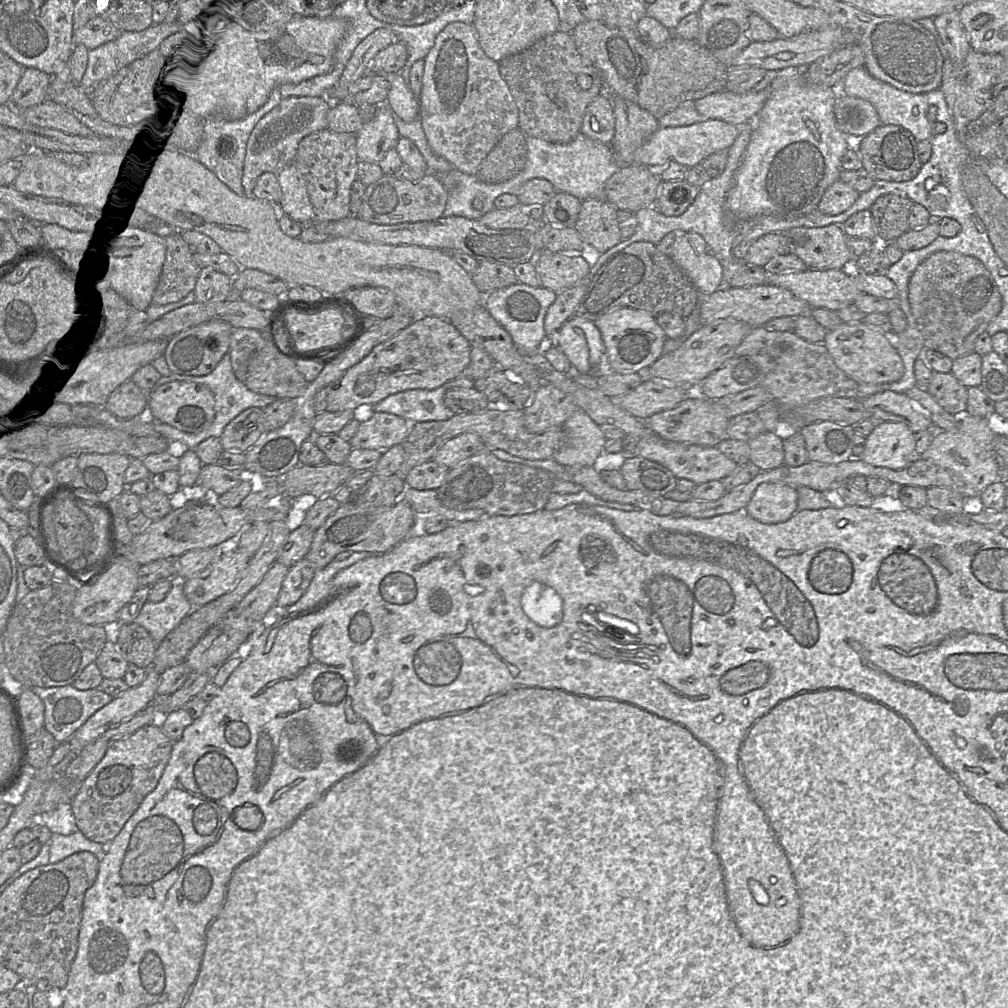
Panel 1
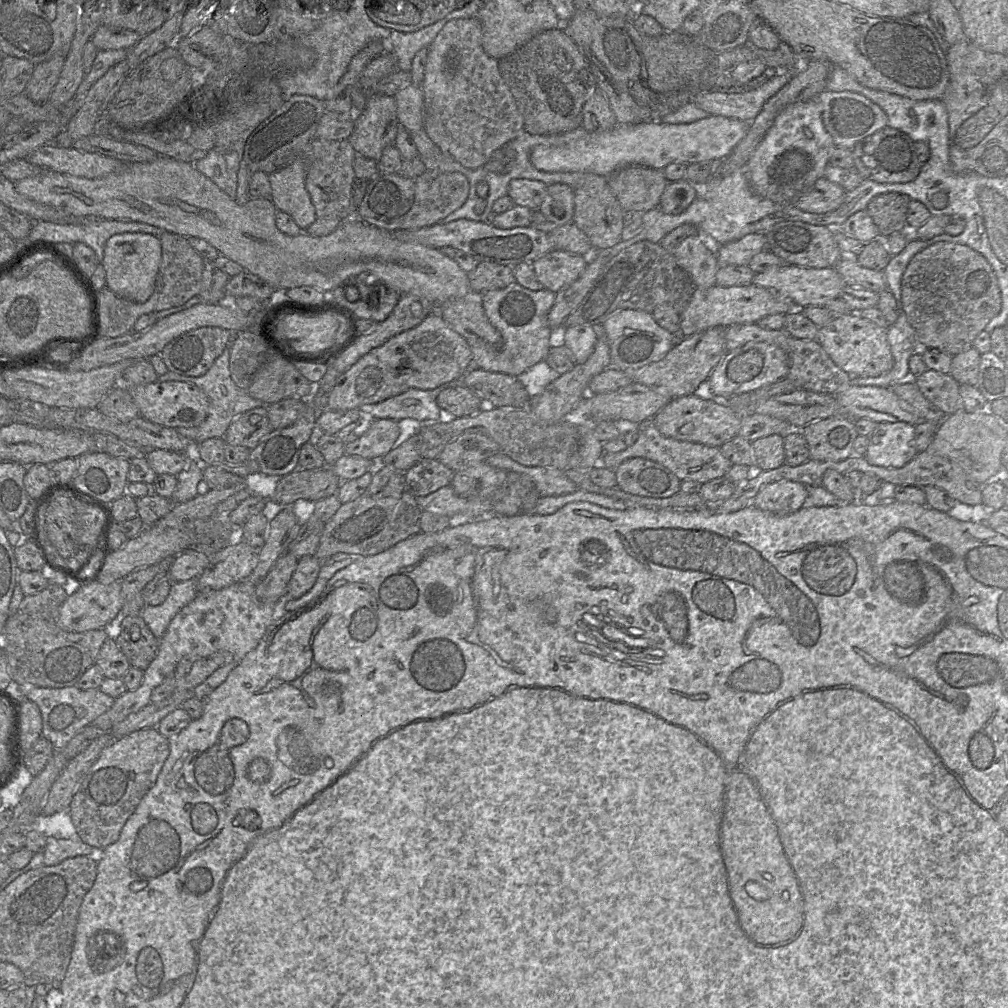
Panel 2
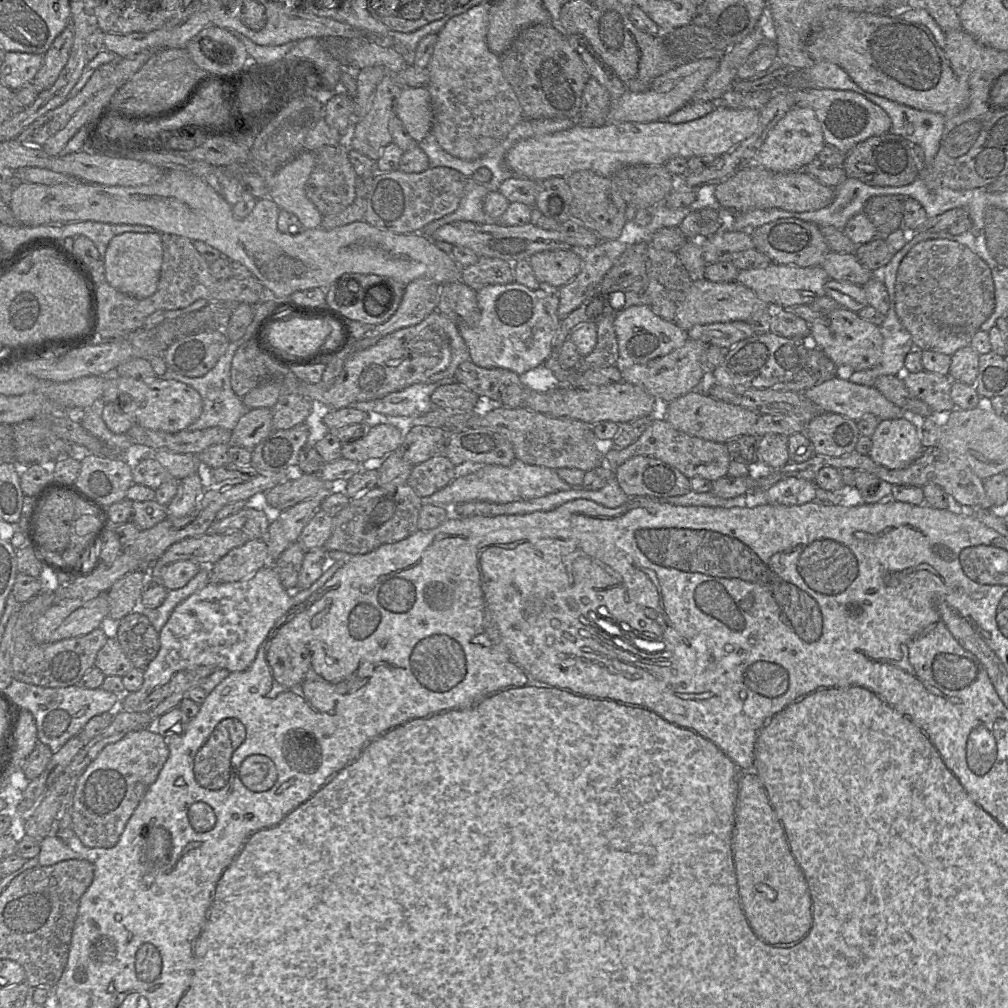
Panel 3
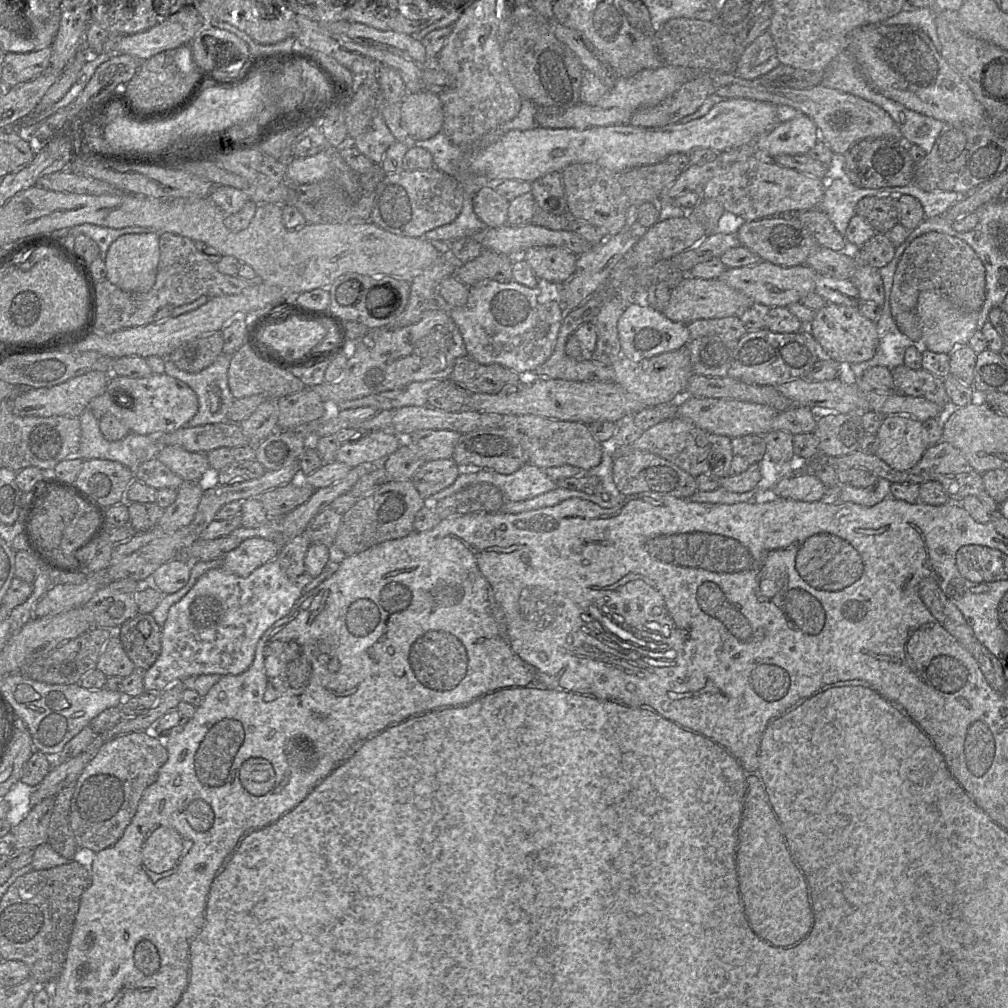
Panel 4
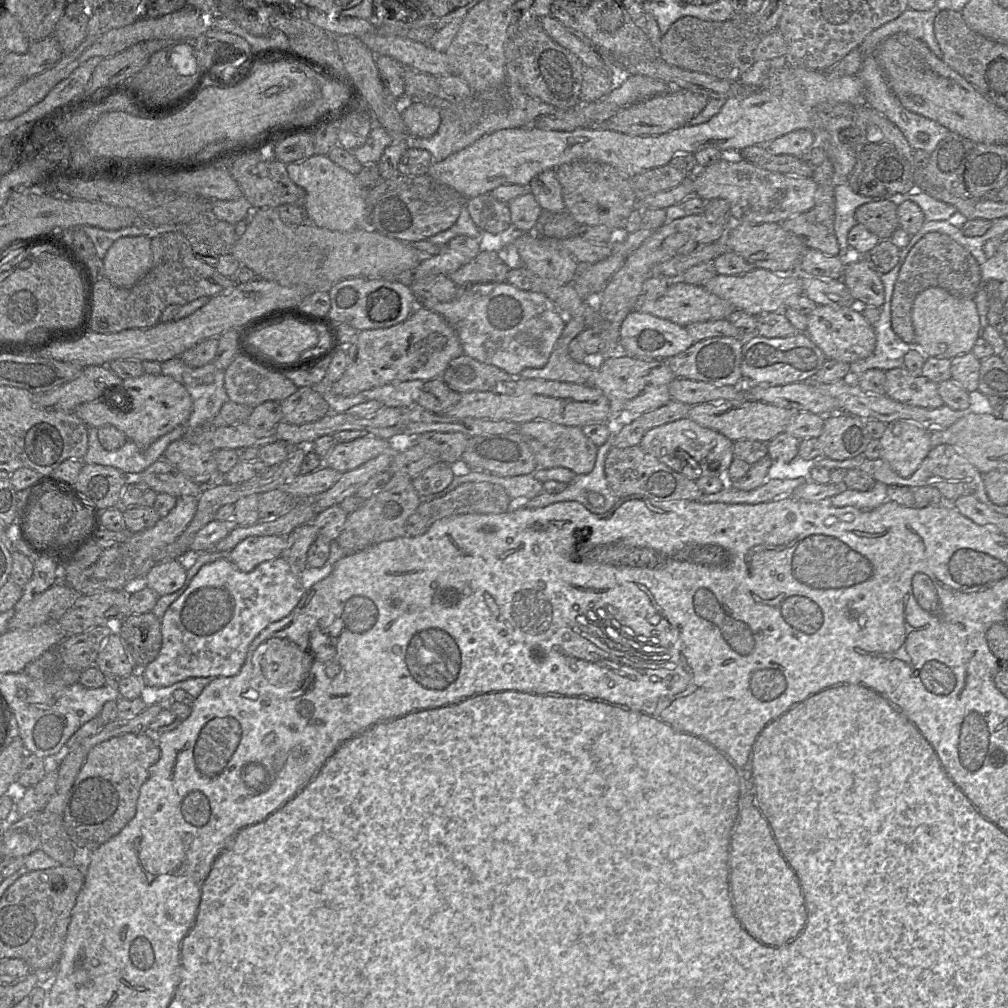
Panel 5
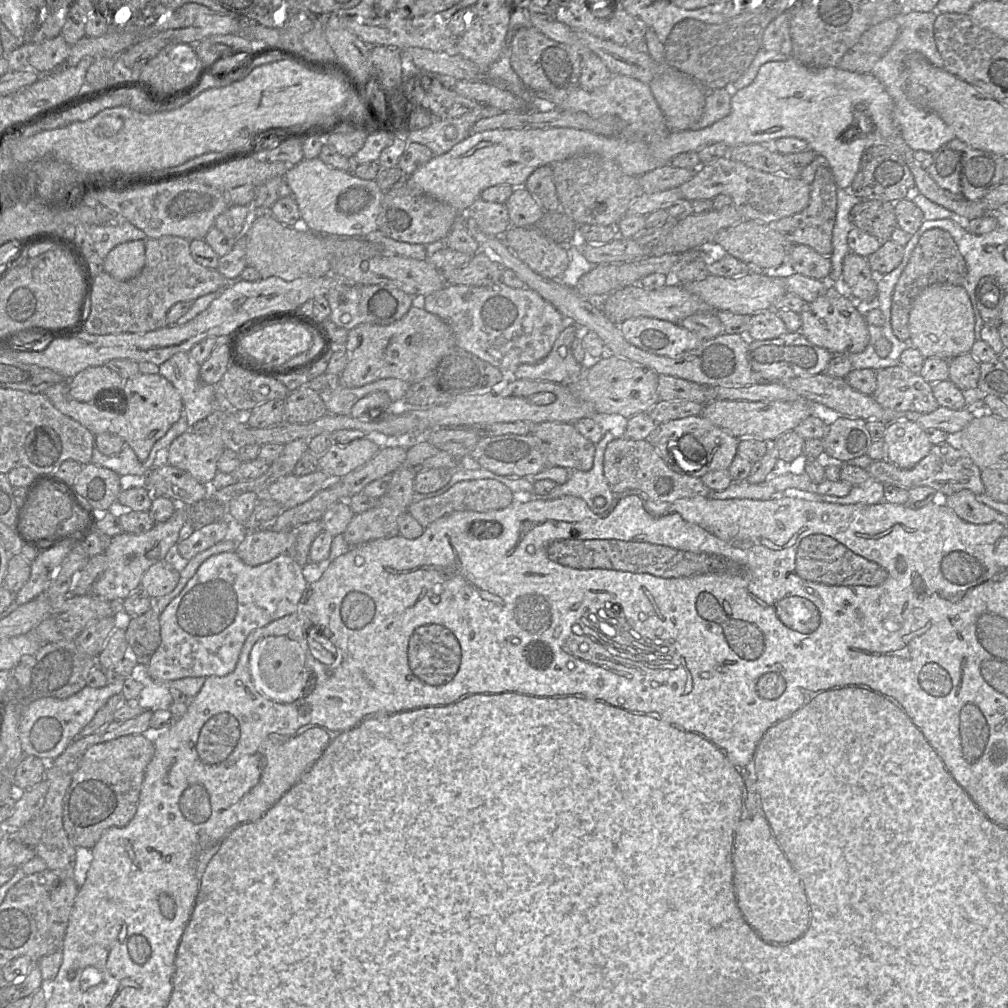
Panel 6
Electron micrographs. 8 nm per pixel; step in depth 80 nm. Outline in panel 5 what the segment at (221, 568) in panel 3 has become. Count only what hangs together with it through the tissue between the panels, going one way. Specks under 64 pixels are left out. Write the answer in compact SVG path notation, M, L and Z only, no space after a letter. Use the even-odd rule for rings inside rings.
M249 536L227 554L227 558L243 572L252 571L259 564L276 559L286 548L286 537Z

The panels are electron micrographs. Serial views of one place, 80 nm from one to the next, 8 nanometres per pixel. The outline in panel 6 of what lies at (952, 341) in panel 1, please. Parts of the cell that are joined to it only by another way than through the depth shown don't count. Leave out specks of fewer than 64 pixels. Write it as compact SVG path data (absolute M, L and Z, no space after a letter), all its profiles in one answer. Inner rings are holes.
M940 228L925 231L912 251L909 262L893 291L891 301L891 326L894 335L902 341L909 341L909 313L914 300L923 289L933 284L962 286L966 275L967 267L965 260L959 252L958 246L951 234Z

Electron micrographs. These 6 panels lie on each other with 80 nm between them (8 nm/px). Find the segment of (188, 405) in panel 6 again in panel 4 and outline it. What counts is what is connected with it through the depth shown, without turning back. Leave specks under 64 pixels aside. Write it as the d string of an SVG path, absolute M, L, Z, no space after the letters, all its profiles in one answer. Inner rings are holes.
M221 353L211 365L196 373L185 372L165 358L164 373L187 384L198 398L198 411L184 427L227 421L227 412L235 400L227 377L231 357Z

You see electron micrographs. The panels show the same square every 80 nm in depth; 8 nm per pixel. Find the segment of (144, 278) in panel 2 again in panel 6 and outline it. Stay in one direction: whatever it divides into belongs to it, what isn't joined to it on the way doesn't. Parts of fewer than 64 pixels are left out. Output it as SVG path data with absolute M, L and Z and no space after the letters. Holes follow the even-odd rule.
M133 240L114 247L104 259L104 271L120 281L137 276L146 261L145 241Z

